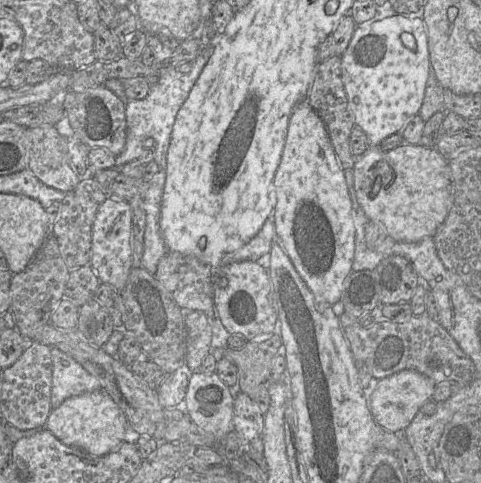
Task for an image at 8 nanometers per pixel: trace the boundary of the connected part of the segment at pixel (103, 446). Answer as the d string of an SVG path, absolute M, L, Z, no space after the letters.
M101 389L66 399L52 409L45 428L68 446L81 449L92 456L102 456L124 440L128 421L117 403Z

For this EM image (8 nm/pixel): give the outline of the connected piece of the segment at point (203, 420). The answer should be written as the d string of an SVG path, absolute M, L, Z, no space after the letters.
M193 373L185 396L187 414L200 429L223 438L233 427L233 401L229 388L214 373Z

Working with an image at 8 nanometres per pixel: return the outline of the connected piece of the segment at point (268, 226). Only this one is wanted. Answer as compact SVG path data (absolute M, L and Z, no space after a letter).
M270 216L264 222L260 231L245 245L236 251L223 255L220 260L220 270L223 266L238 261L258 261L263 255L269 253L273 244L275 226Z

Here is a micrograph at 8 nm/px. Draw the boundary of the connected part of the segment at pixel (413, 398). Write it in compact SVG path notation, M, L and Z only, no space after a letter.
M406 369L379 379L368 393L372 416L379 426L400 435L420 411L422 405L432 399L435 387L433 380L415 370Z

